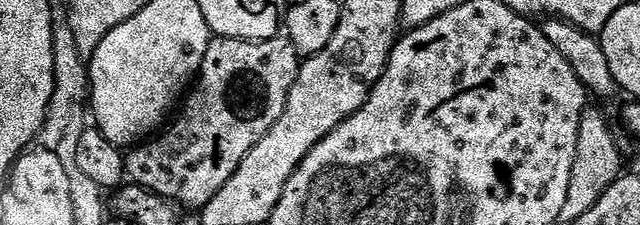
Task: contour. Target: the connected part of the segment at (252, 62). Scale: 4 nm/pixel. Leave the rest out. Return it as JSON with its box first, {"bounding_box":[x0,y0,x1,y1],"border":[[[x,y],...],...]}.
{"bounding_box":[126,37,301,209],"border":[[[286,37],[262,41],[212,38],[199,66],[198,76],[189,94],[182,100],[183,112],[174,116],[175,124],[171,128],[168,126],[162,133],[140,142],[126,152],[126,178],[132,184],[143,187],[161,198],[174,201],[183,209],[201,209],[209,205],[209,201],[217,197],[225,181],[233,177],[241,161],[245,161],[247,154],[259,144],[261,137],[265,137],[265,133],[273,129],[277,117],[281,117],[285,101],[289,97],[289,89],[293,89],[293,81],[300,66],[301,56]]]}

